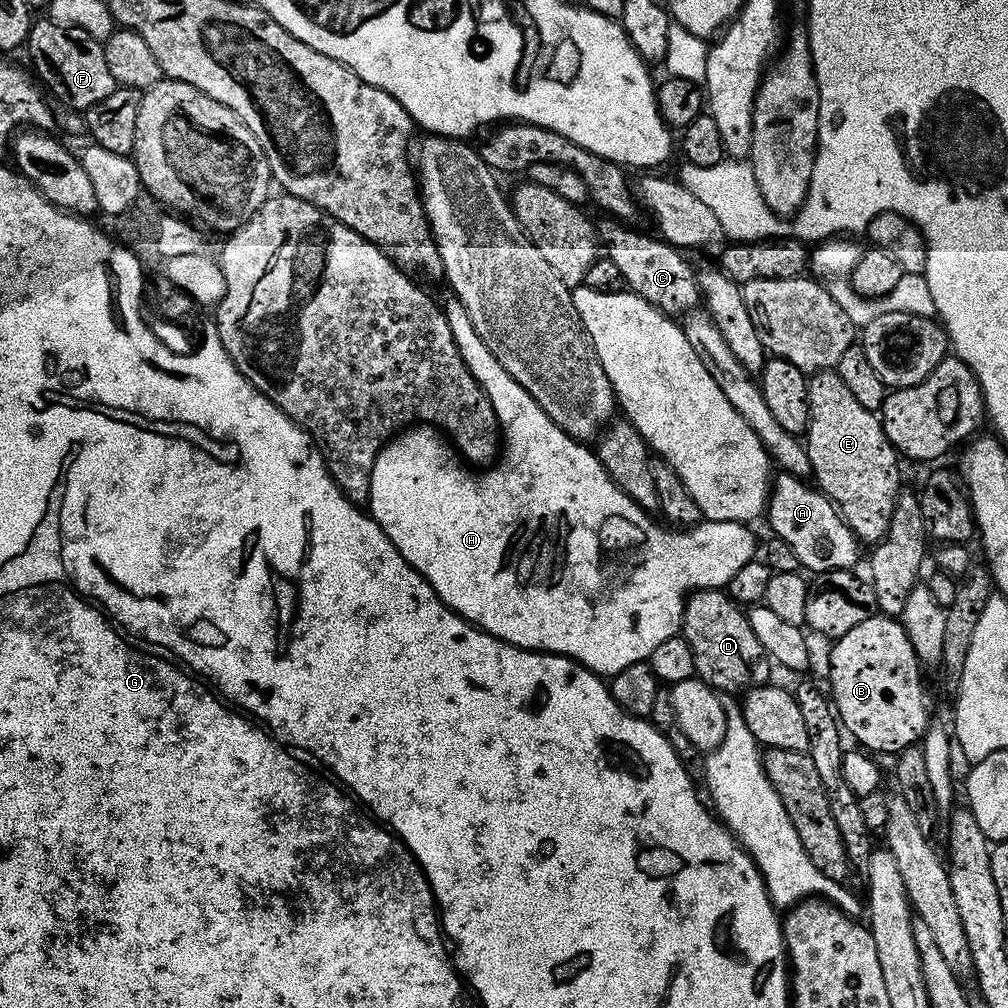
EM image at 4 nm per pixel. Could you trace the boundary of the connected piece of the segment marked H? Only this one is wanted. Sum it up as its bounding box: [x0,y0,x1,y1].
[366,298,757,678]

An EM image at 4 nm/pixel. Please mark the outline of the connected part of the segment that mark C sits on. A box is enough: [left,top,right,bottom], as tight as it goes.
[598,218,698,314]

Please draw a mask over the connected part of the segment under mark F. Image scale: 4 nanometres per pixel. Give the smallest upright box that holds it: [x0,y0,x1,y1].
[27,18,118,110]

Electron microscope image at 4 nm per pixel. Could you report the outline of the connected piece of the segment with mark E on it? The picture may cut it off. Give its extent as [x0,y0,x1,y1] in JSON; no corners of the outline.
[806,370,900,546]

